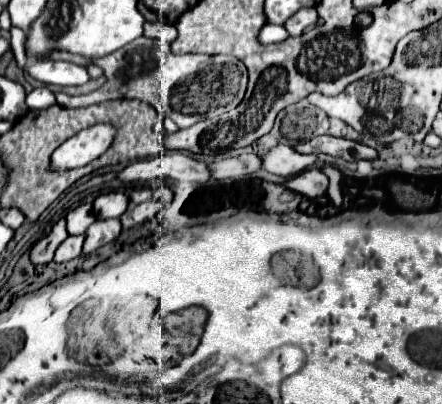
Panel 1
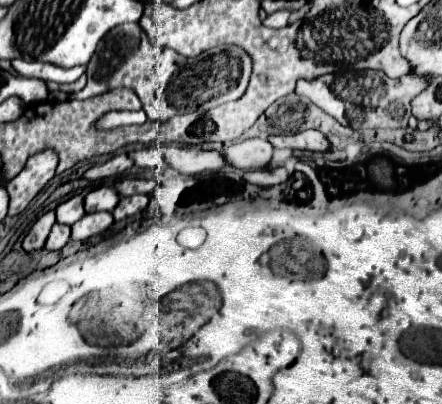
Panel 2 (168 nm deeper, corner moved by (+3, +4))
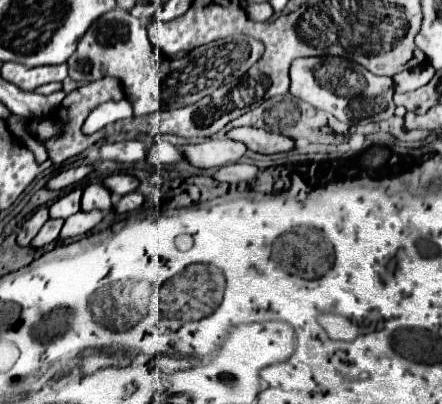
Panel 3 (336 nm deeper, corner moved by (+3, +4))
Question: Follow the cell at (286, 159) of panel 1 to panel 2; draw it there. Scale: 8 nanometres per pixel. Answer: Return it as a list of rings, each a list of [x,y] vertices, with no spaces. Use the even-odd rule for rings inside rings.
[[[248,138],[242,142],[236,142],[232,146],[228,146],[226,150],[222,150],[224,160],[240,170],[258,170],[268,166],[270,158],[272,158],[272,144],[264,138]]]

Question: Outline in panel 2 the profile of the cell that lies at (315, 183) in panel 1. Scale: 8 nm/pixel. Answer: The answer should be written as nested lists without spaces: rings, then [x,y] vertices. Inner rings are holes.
[[[262,168],[262,170],[244,172],[242,178],[256,186],[274,186],[286,182],[290,178],[290,172],[286,172],[284,168]]]

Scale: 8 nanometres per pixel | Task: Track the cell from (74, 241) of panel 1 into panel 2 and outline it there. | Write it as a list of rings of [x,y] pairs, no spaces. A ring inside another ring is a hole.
[[[54,224],[50,234],[48,234],[48,240],[46,240],[46,250],[60,250],[66,242],[70,240],[70,226],[64,226],[64,224]]]

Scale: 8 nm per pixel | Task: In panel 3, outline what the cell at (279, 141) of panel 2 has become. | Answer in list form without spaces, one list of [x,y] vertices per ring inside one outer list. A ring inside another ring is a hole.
[[[234,128],[228,132],[228,138],[244,142],[250,150],[260,154],[276,154],[294,150],[294,140],[284,134],[272,134],[262,128]]]

